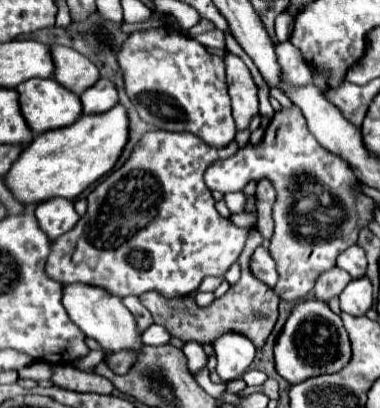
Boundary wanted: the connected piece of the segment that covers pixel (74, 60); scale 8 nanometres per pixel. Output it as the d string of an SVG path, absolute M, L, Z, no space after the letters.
M51 46L51 58L55 64L53 78L67 90L75 92L77 96L93 86L99 78L97 66L81 56L77 50L67 46Z

